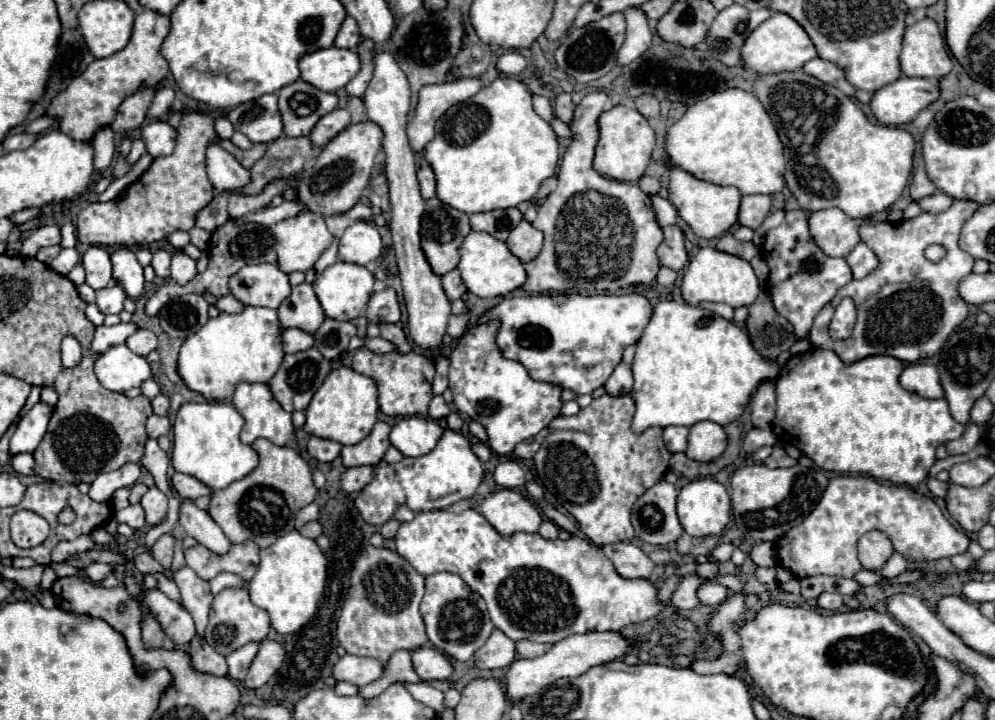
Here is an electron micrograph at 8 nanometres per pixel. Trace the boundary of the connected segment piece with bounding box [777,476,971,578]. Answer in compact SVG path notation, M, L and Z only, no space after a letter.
M837 476L829 482L825 488L819 504L815 510L803 520L803 524L791 528L791 532L783 534L777 540L777 558L785 568L791 568L791 572L797 578L811 578L819 574L827 576L843 576L843 578L855 578L857 574L857 540L869 530L883 530L889 534L892 544L897 552L901 552L905 558L911 560L939 560L939 558L951 558L955 554L965 554L969 548L969 536L949 524L949 520L943 516L941 508L927 496L907 488L907 486L885 486L875 482L873 478L865 476Z

